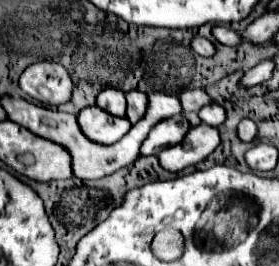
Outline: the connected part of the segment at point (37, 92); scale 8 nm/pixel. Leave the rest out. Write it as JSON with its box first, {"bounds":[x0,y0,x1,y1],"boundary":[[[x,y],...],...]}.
{"bounds":[21,62,73,104],"boundary":[[[57,62],[31,64],[21,76],[21,90],[43,104],[65,104],[73,94],[73,80],[65,66]]]}

